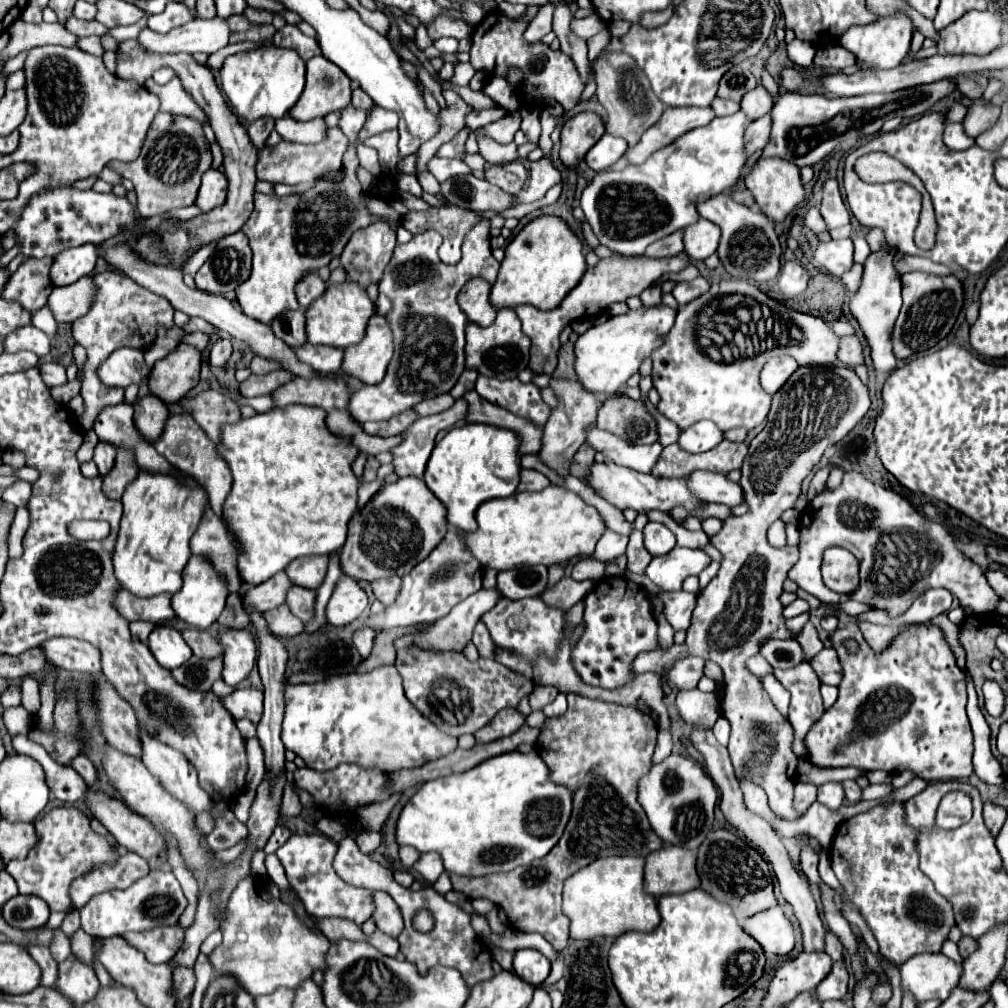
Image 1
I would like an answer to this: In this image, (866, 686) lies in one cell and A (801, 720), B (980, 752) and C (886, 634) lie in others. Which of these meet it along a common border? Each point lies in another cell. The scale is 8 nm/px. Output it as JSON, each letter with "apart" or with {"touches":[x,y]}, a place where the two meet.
{"A":{"touches":[809,731]},"B":{"touches":[969,722]},"C":{"touches":[869,643]}}

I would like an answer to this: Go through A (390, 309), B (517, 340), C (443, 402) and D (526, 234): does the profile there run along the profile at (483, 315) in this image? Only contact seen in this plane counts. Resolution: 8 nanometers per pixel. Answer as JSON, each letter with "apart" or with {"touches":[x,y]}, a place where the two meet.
{"A":{"touches":[459,292]},"B":{"touches":[486,325]},"C":"apart","D":{"touches":[489,299]}}

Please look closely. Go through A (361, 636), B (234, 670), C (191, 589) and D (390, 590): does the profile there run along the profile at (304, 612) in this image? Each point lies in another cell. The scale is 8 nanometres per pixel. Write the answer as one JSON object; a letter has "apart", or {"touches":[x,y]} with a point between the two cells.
{"A":"apart","B":"apart","C":"apart","D":"apart"}

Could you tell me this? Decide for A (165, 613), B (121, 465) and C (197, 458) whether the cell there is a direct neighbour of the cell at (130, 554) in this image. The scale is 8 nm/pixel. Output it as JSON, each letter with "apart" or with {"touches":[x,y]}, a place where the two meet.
{"A":{"touches":[145,597]},"B":{"touches":[128,483]},"C":{"touches":[198,482]}}

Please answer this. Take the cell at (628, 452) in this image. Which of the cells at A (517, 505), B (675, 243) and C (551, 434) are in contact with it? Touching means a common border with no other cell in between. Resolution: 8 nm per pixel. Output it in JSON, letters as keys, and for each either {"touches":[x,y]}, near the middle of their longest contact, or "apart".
{"A":"apart","B":"apart","C":{"touches":[587,431]}}

